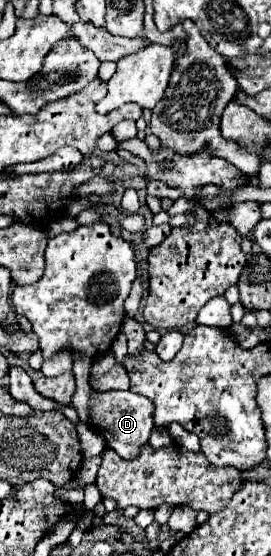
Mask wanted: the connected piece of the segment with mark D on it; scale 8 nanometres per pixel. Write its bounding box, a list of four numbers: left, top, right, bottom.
[91,392,153,458]

